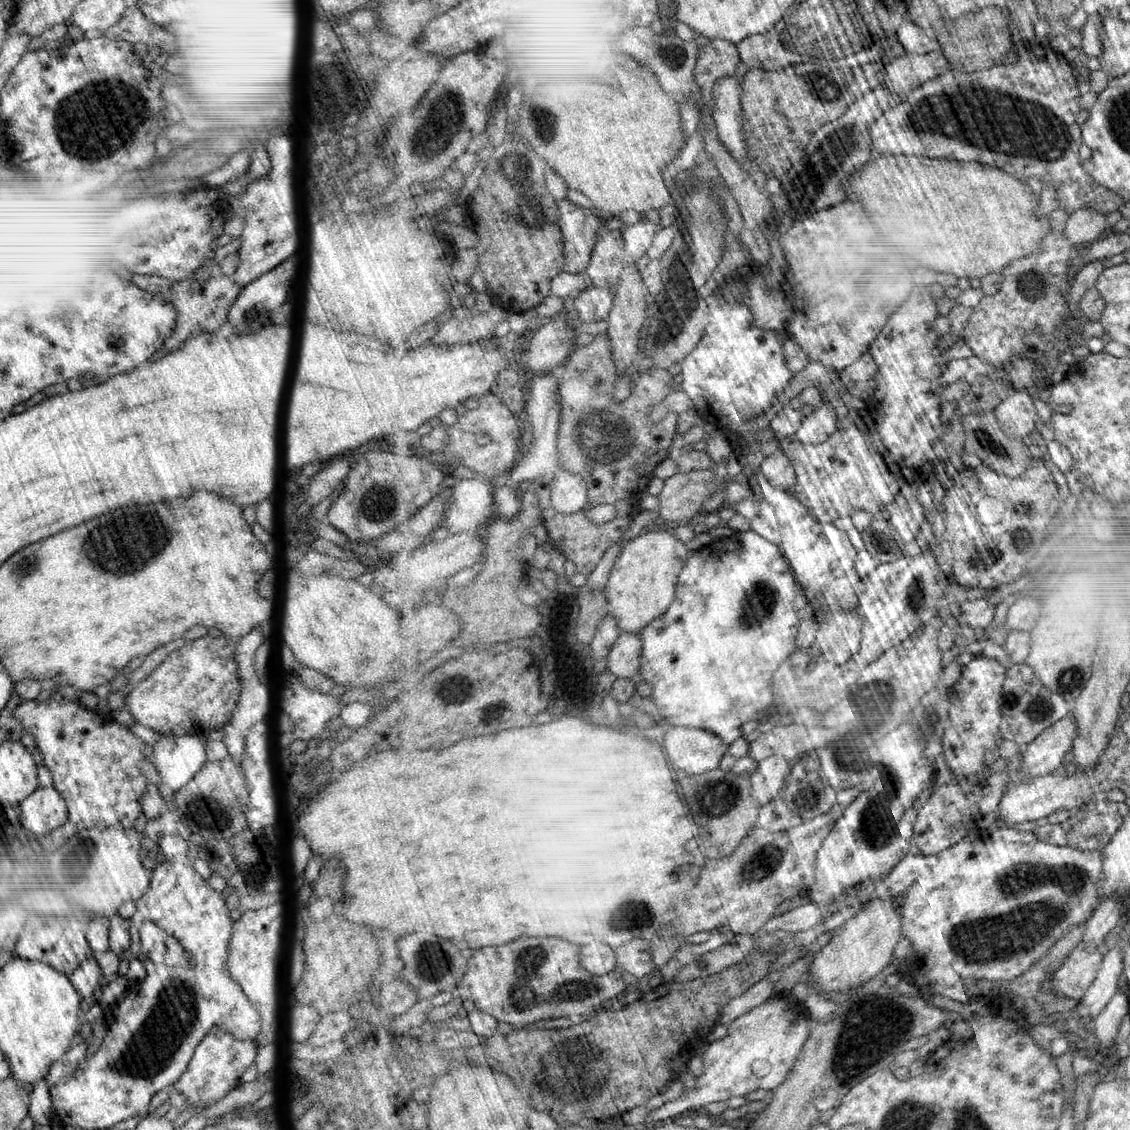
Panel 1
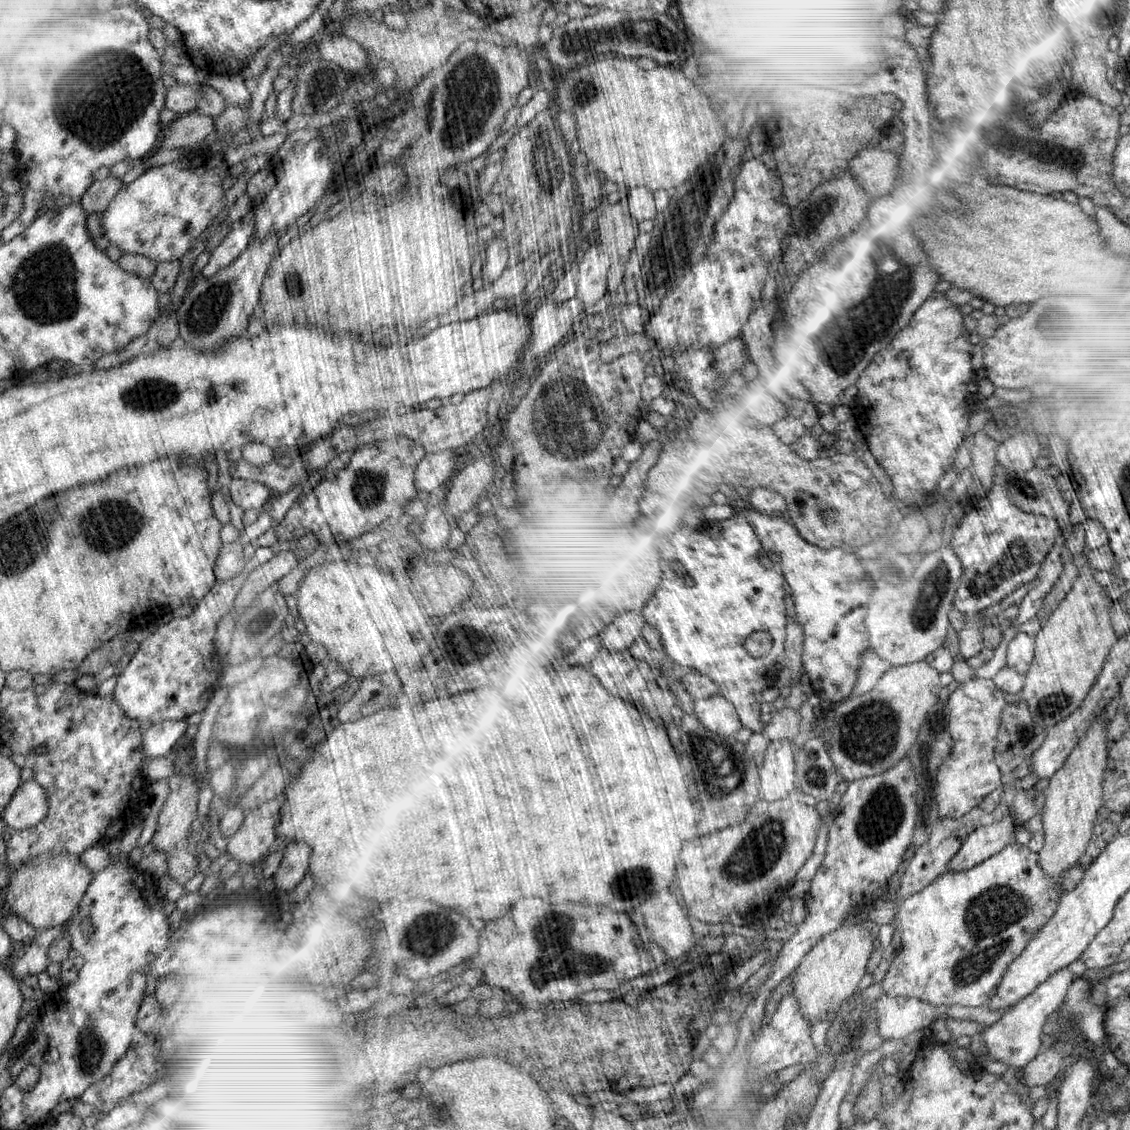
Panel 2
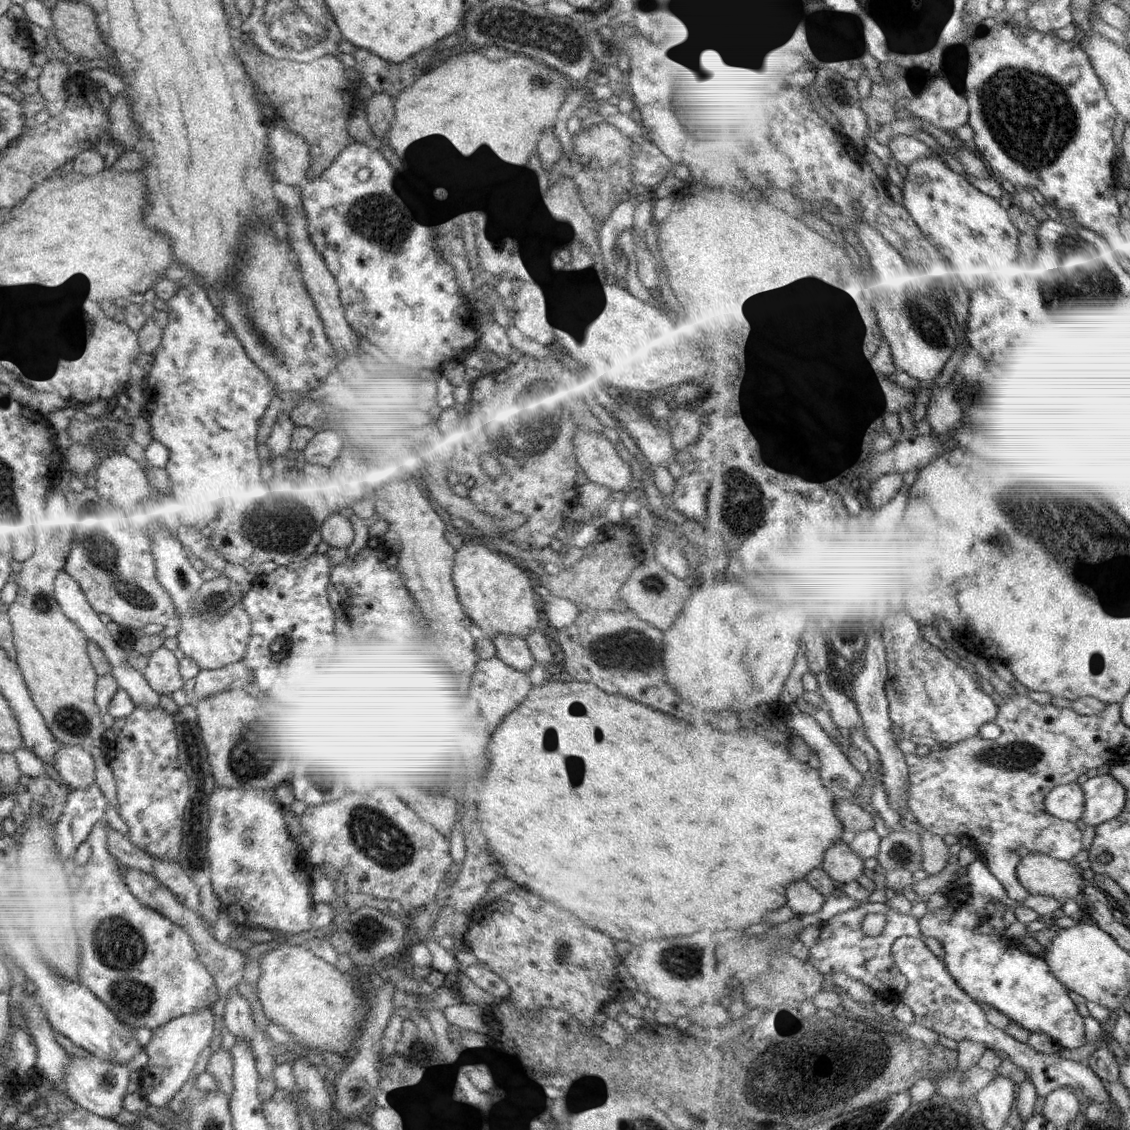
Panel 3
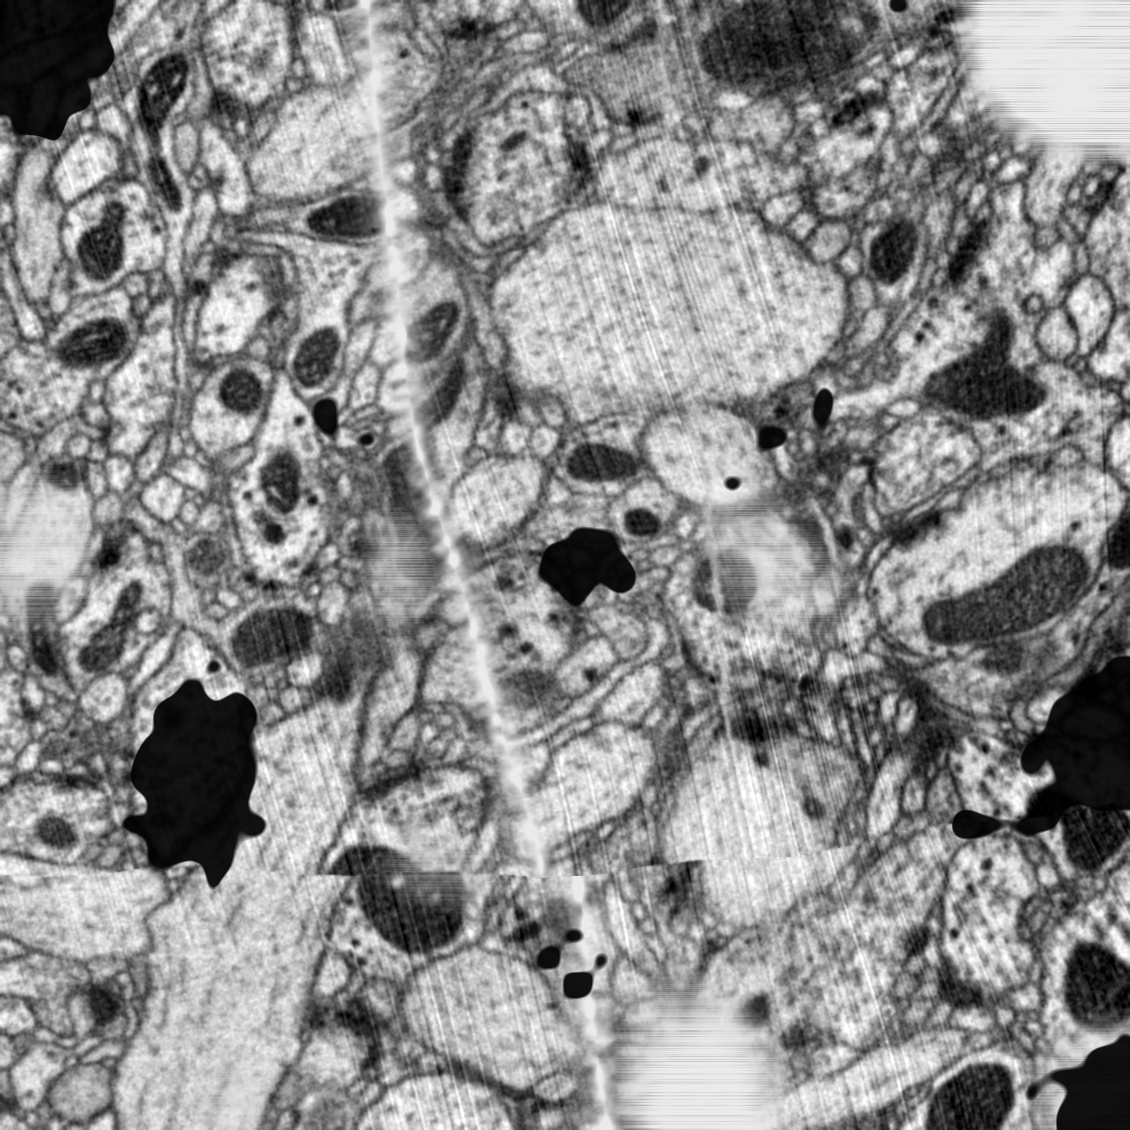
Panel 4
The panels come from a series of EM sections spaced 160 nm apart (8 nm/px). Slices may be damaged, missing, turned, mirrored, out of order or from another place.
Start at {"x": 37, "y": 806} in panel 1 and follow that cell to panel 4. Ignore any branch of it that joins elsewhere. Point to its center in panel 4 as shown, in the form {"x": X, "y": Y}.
{"x": 1058, "y": 339}

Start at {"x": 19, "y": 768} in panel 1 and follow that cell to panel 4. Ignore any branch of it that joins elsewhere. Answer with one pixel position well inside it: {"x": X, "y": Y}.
{"x": 1091, "y": 307}

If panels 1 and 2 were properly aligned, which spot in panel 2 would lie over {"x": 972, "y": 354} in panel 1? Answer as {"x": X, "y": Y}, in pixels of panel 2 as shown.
{"x": 980, "y": 379}

